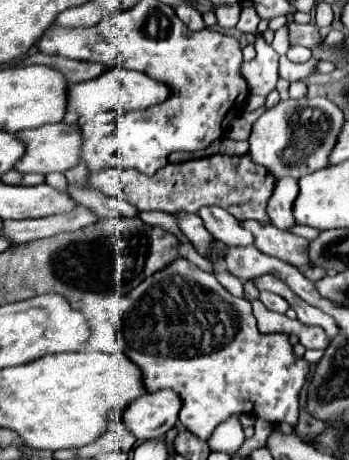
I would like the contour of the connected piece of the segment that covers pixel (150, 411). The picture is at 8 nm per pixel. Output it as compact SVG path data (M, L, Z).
M156 391L146 393L134 399L118 417L112 417L112 429L118 429L124 425L128 431L134 433L138 441L148 441L162 437L166 431L170 431L176 425L180 411L180 399L176 393Z

